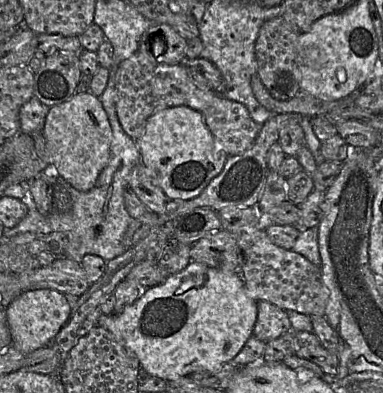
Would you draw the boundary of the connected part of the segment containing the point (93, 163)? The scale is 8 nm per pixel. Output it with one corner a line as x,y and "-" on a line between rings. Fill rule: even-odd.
90,92
75,93
69,100
50,107
43,128
43,135
50,156
49,167
53,173
79,191
92,189
109,161
112,142
112,129
99,97

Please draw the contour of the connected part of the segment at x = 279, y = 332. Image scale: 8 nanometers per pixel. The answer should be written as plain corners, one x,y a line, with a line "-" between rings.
258,301
253,336
264,342
276,339
292,330
288,311
267,302

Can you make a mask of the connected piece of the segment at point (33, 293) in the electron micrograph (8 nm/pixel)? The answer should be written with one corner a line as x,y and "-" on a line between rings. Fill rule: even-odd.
34,289
22,292
7,307
6,319
12,337
12,346
27,355
53,341
71,313
65,295
53,289

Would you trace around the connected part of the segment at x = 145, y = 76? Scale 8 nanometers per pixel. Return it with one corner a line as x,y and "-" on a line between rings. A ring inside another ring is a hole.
136,52
119,64
116,72
116,113
122,129
133,140
137,141
142,136
148,118
155,112
180,105
202,114
216,142
228,156
241,154
249,149
261,126
251,118
243,104
197,87
183,63
156,63

